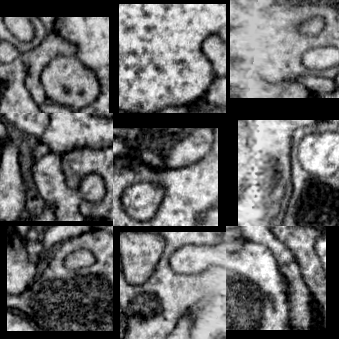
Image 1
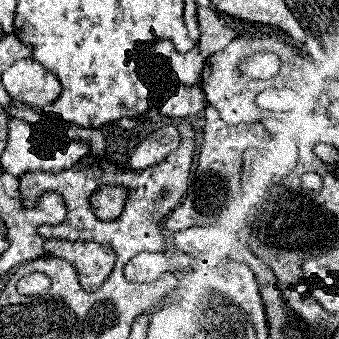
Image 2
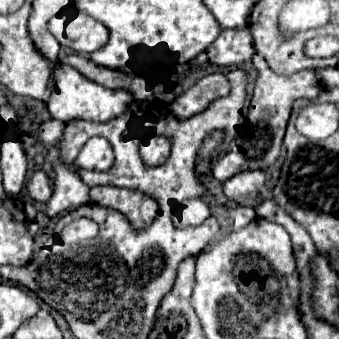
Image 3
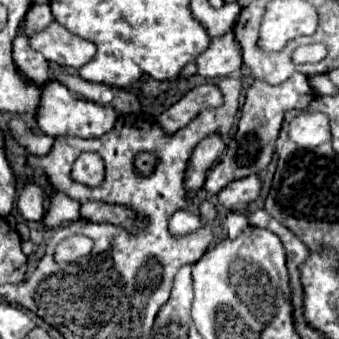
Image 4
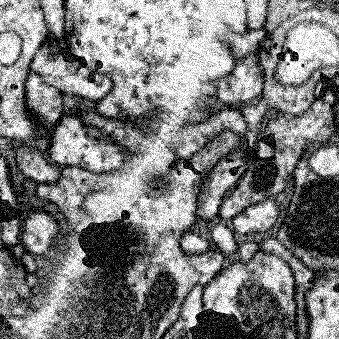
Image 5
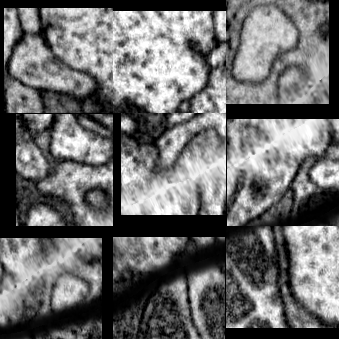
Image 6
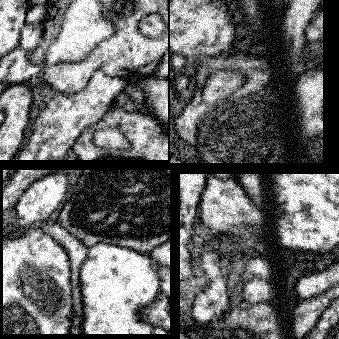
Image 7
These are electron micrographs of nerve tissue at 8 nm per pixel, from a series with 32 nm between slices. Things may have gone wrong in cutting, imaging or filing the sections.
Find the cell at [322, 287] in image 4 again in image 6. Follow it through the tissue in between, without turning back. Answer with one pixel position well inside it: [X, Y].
[325, 275]

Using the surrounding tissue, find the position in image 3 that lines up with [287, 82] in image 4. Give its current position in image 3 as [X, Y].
[299, 74]

